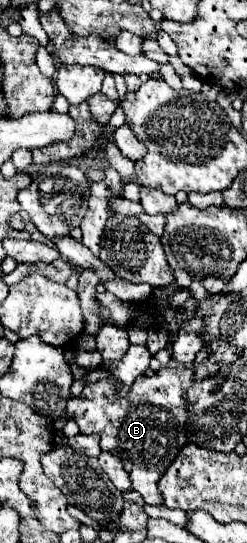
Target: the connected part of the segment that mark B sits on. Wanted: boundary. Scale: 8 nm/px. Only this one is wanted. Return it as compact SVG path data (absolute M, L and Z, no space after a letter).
M186 366L160 368L154 376L140 376L134 380L126 398L116 396L114 380L98 380L84 386L78 398L68 400L66 416L76 420L82 434L98 434L102 450L118 456L132 480L132 488L144 498L144 504L162 504L158 492L158 480L170 462L178 456L180 448L188 442L184 424L186 412L186 390L194 380L194 372Z

